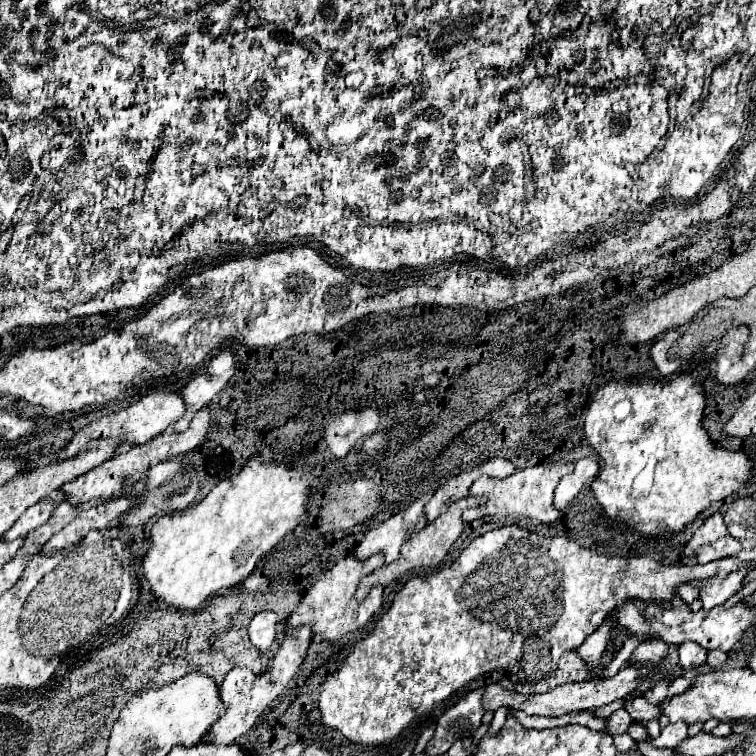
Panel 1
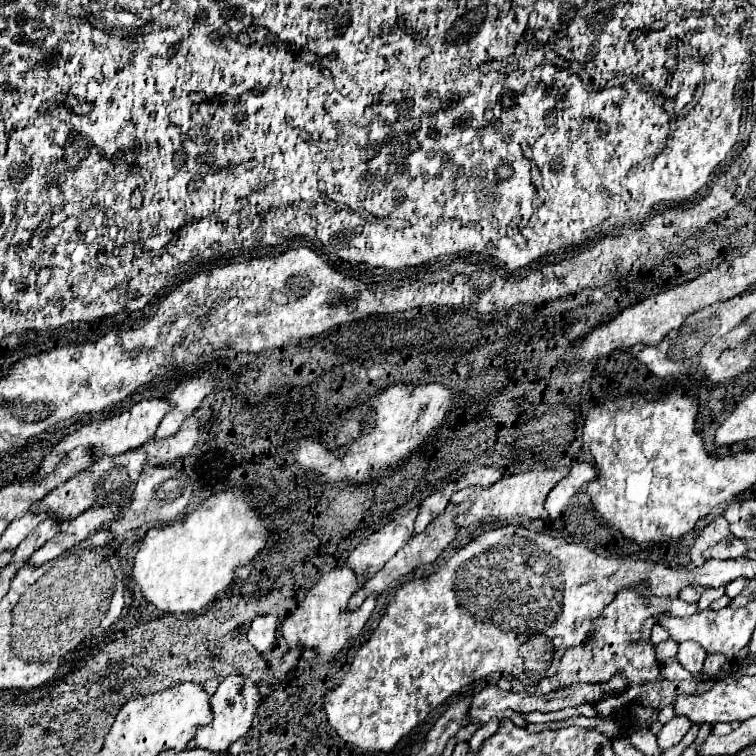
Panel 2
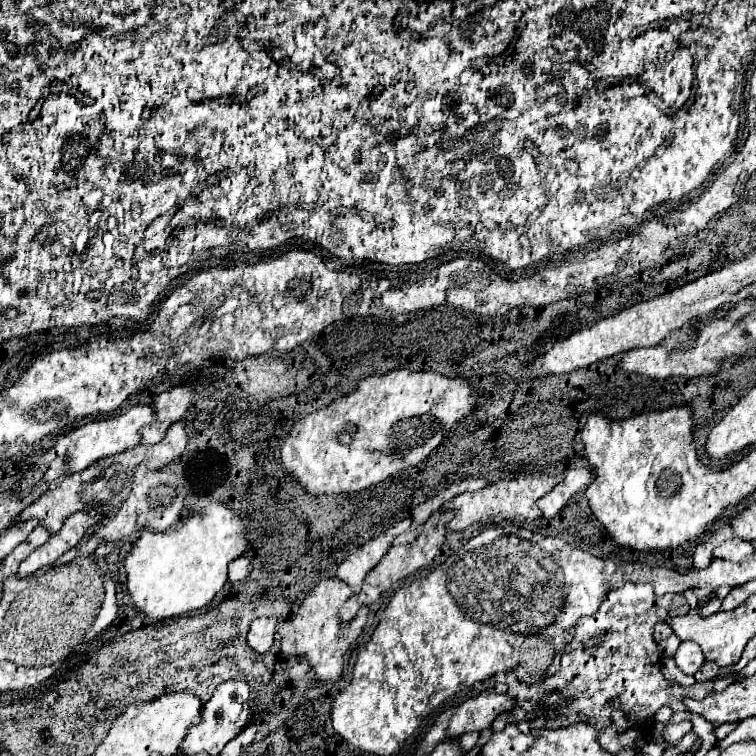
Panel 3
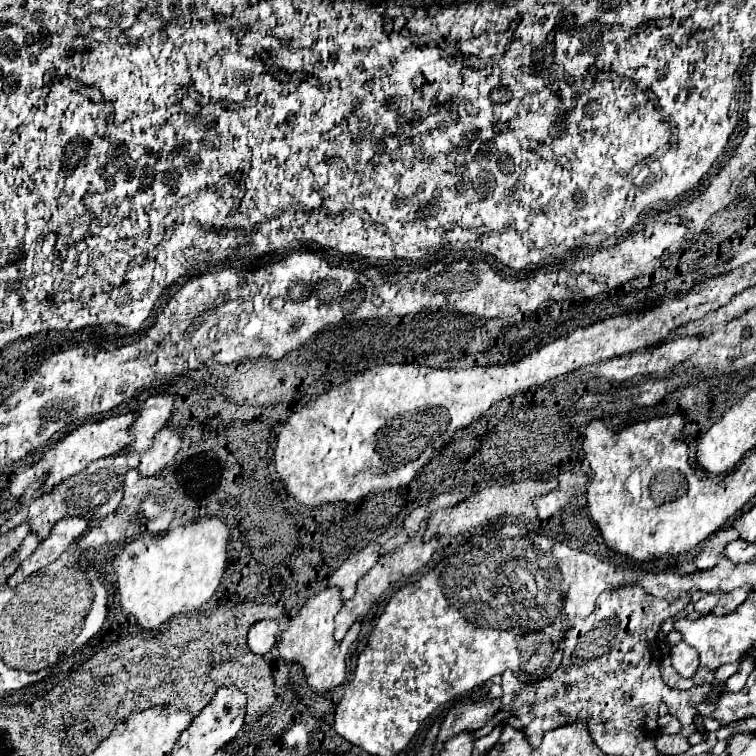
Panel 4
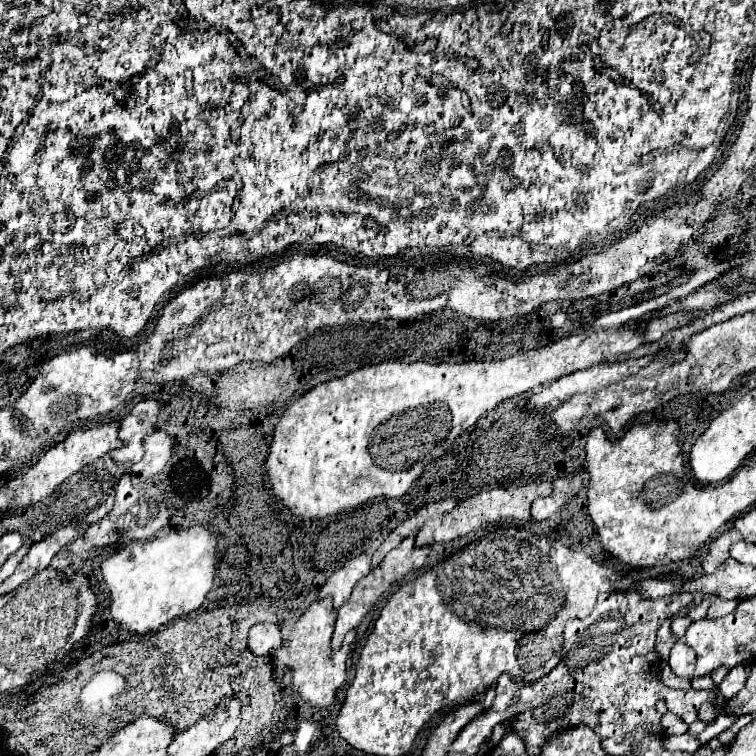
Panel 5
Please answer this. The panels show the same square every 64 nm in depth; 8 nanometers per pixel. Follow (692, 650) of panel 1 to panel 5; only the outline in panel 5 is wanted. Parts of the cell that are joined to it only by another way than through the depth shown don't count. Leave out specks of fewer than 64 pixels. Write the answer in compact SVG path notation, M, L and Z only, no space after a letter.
M678 640L670 652L668 664L676 676L692 678L694 664L696 664L696 652L692 652L692 648L688 648L688 644L684 644L684 640Z

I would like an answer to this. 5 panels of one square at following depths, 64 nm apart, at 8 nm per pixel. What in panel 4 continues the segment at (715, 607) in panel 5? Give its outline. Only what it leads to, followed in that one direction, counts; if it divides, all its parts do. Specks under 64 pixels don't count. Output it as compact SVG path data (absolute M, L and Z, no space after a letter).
M744 586L744 588L740 588L740 590L734 590L734 592L722 594L720 600L718 600L718 606L712 610L712 614L716 614L716 616L724 616L724 614L734 612L734 610L736 610L736 608L748 598L748 594L750 594L752 590L754 590L754 588Z

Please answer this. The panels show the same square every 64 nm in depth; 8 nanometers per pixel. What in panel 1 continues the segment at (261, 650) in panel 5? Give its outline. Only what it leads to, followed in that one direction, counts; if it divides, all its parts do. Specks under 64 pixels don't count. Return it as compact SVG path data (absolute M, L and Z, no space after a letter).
M264 610L264 612L258 612L248 626L250 642L262 652L266 652L276 638L276 622L278 622L278 616L270 610Z

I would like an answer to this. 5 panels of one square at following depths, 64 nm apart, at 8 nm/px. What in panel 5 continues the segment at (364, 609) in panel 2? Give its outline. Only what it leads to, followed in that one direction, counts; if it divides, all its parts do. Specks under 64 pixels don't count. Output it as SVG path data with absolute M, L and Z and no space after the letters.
M322 598L316 600L308 606L308 610L296 620L292 632L284 640L282 648L276 650L276 656L282 664L290 666L292 670L292 686L296 694L306 700L314 708L326 708L334 702L336 690L344 684L346 680L346 659L350 653L352 640L356 636L356 630L350 630L344 638L344 644L338 652L330 648L330 638L334 632L334 620L336 620L336 610L332 598Z

